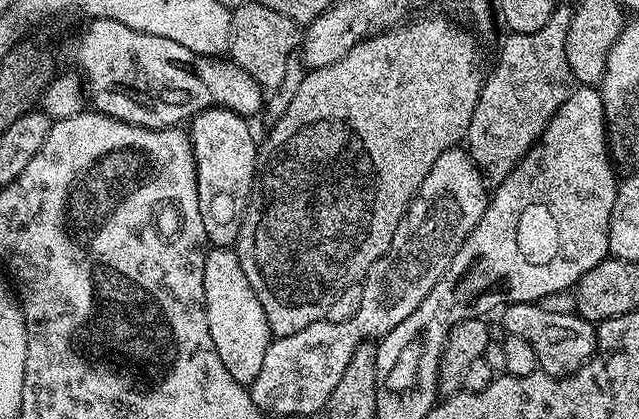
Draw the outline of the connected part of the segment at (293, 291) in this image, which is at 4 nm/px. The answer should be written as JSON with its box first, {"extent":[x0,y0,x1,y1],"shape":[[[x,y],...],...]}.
{"extent":[233,16,485,337],"shape":[[[431,16],[428,20],[415,20],[412,24],[405,25],[404,28],[399,27],[401,26],[392,27],[390,30],[384,30],[376,35],[368,36],[366,40],[360,40],[358,44],[353,46],[353,50],[349,50],[349,54],[345,54],[345,58],[341,58],[329,66],[310,69],[306,73],[308,76],[296,86],[295,93],[292,94],[291,101],[287,104],[287,109],[280,114],[279,121],[272,126],[271,133],[267,136],[267,141],[264,144],[262,141],[258,145],[255,157],[255,181],[251,187],[251,195],[247,198],[247,212],[243,215],[243,225],[239,231],[239,239],[235,241],[233,247],[236,254],[239,255],[241,270],[245,270],[245,278],[249,278],[249,286],[253,286],[253,294],[257,294],[257,302],[261,302],[261,306],[265,310],[265,318],[269,322],[269,330],[272,337],[297,334],[297,330],[305,330],[305,326],[309,326],[318,320],[327,319],[329,302],[333,302],[335,295],[345,286],[360,283],[373,266],[373,262],[377,262],[377,258],[381,258],[385,254],[385,250],[389,250],[389,242],[393,242],[393,234],[397,234],[397,226],[403,221],[403,216],[411,204],[411,199],[418,192],[421,182],[425,182],[425,174],[429,174],[429,170],[433,170],[433,162],[437,162],[437,158],[441,158],[441,154],[445,150],[456,147],[467,135],[469,122],[473,118],[473,110],[479,101],[479,92],[483,89],[483,81],[485,79],[484,69],[479,69],[479,44],[474,40],[476,37],[470,31],[467,33],[465,29],[458,28],[453,21],[442,20],[439,16]]]}

